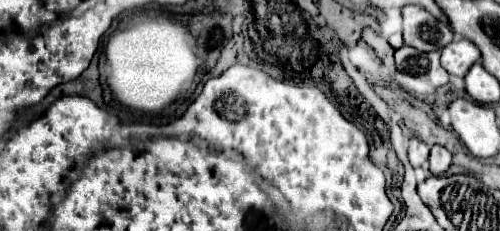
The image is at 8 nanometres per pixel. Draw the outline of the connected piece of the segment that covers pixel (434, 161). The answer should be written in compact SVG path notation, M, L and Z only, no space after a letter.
M435 145L431 149L431 155L429 155L429 169L433 175L441 175L447 171L447 167L451 165L451 151L441 147L441 145Z

